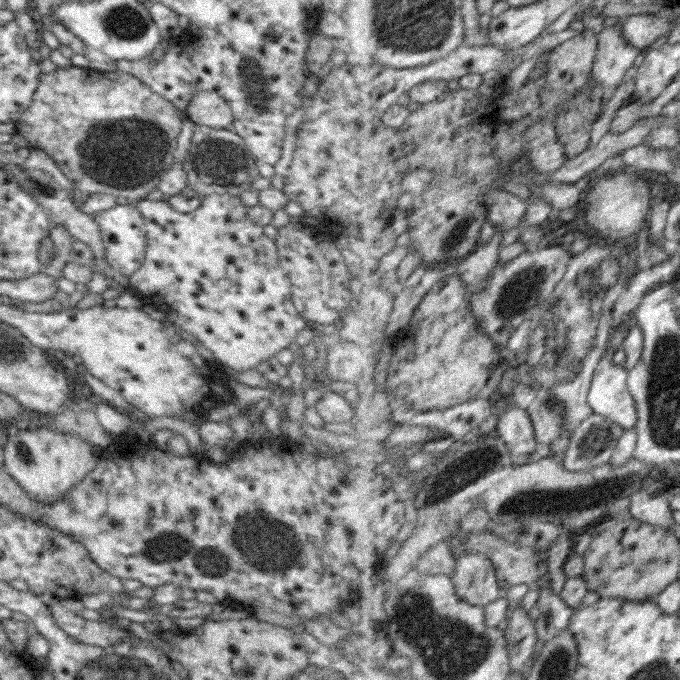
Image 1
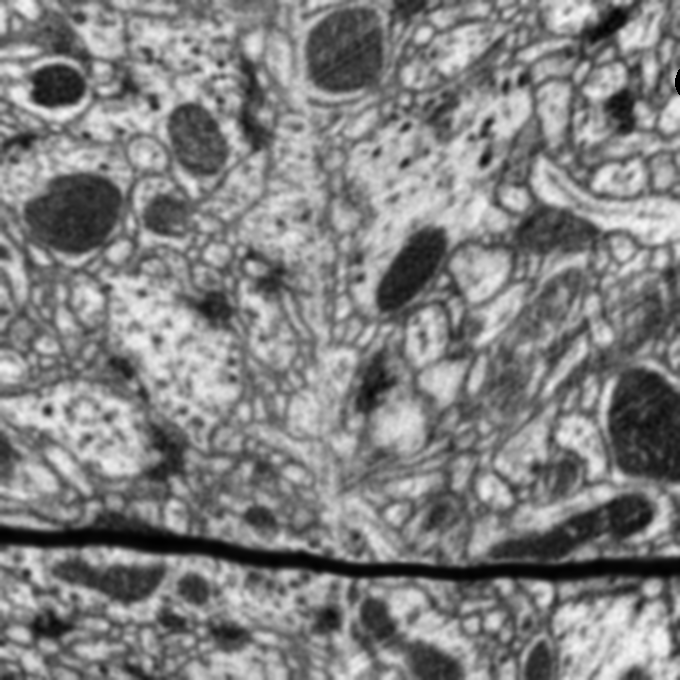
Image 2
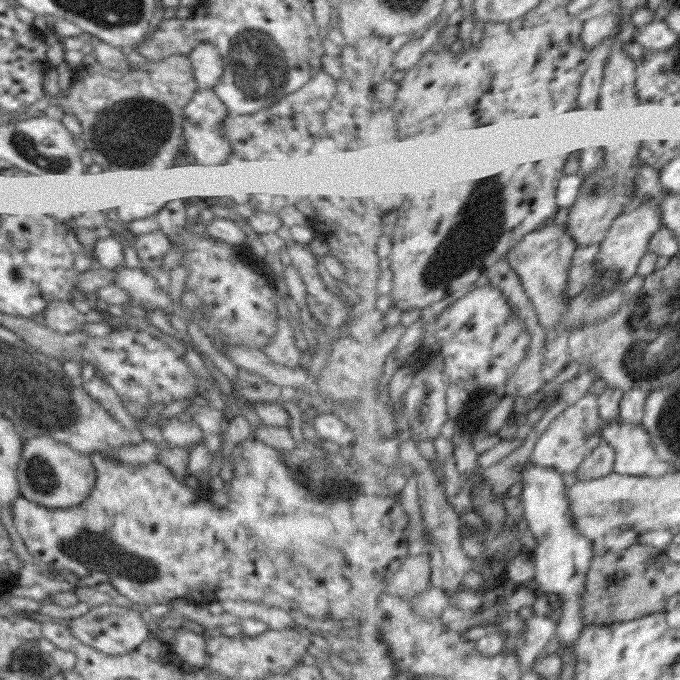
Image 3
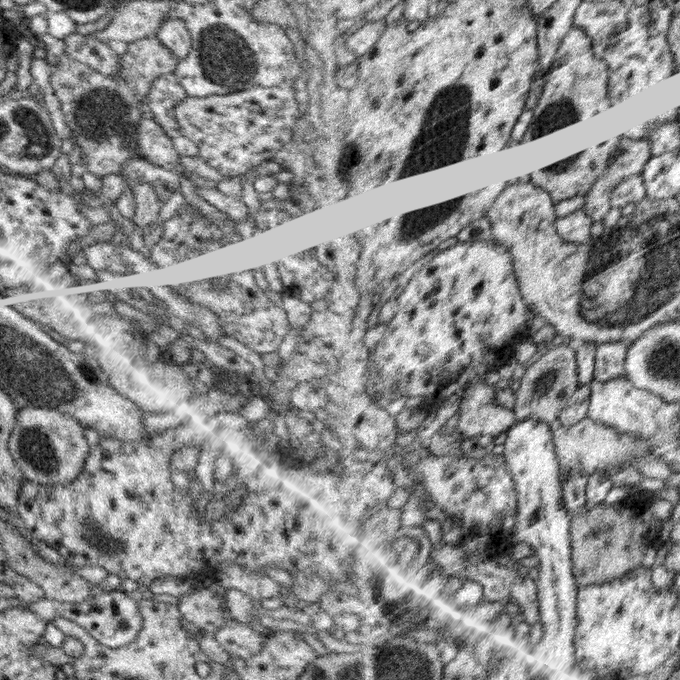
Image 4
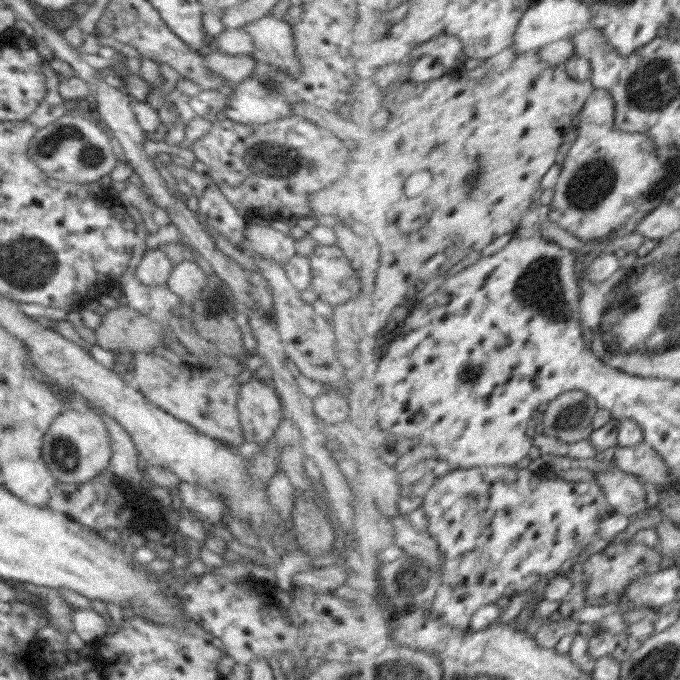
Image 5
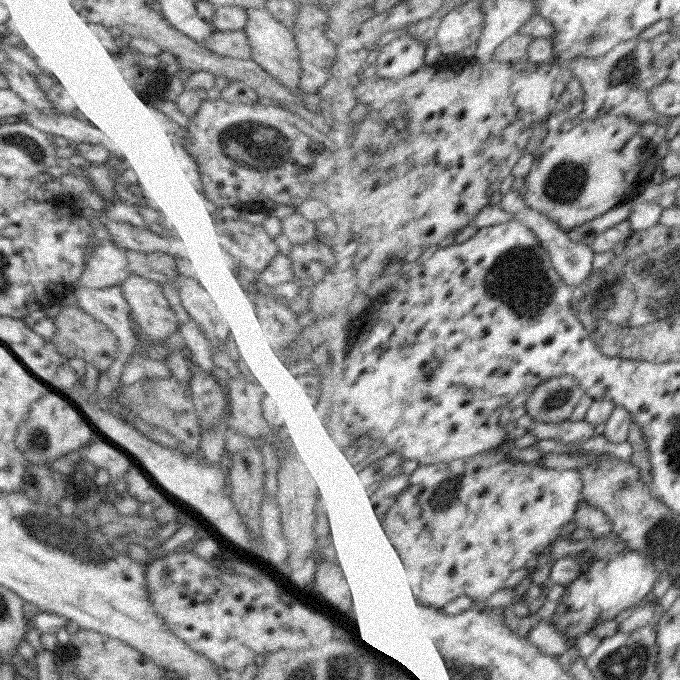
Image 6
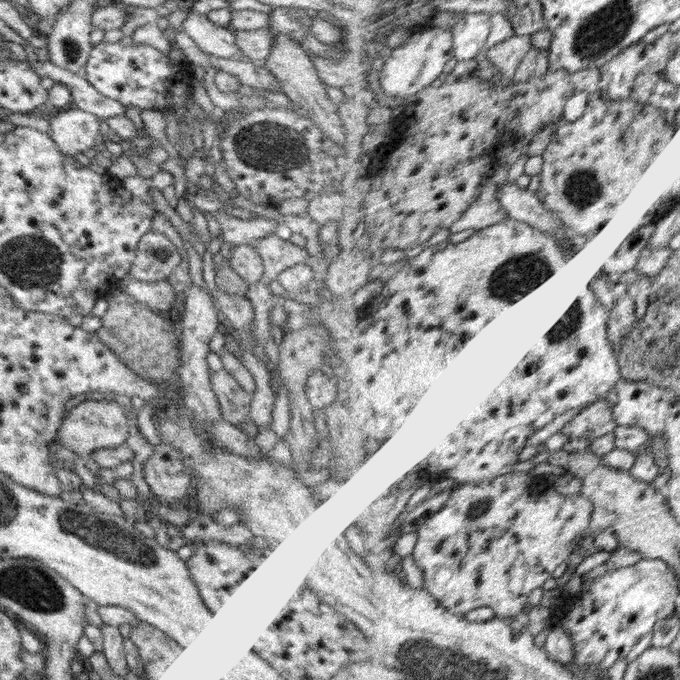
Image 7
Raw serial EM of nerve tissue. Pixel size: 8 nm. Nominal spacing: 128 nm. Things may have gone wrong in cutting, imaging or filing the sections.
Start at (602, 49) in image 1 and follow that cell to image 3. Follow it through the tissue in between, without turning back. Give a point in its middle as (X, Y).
(606, 196)

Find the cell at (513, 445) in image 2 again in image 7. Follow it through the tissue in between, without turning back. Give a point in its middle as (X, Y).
(597, 421)

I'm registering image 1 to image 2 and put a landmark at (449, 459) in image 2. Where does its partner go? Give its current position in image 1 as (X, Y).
(485, 414)

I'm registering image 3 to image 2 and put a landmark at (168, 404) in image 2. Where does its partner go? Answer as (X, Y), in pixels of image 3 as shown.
(210, 348)

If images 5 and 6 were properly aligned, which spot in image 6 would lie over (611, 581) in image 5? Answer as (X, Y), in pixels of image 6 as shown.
(587, 571)

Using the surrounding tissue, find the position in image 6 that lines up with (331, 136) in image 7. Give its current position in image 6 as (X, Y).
(322, 136)

